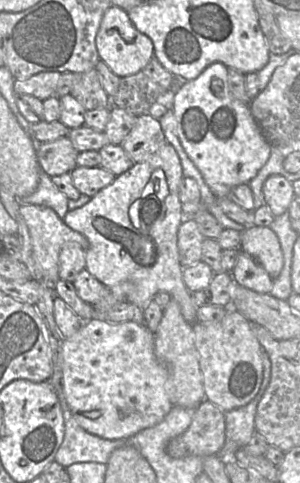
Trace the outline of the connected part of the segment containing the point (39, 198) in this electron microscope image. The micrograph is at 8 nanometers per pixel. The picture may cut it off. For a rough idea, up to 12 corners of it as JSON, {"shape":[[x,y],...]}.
{"shape":[[40,170],[35,191],[22,205],[53,209],[63,219],[69,198]]}

